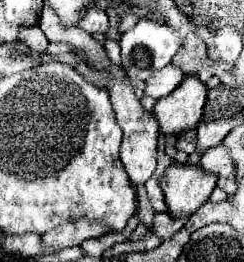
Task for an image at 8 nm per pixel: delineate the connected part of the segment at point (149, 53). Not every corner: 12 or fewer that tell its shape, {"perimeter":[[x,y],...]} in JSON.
{"perimeter":[[142,18],[120,38],[122,68],[146,82],[182,42],[168,24]]}

